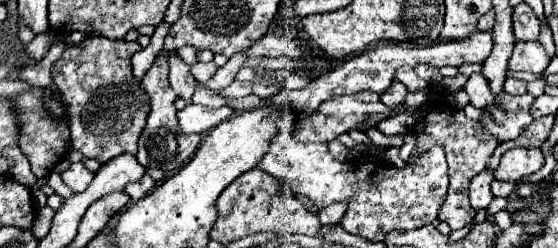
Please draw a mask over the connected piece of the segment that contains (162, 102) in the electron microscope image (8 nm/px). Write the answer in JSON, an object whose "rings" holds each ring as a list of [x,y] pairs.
{"rings":[[[156,59],[156,63],[152,65],[152,71],[148,71],[148,75],[144,77],[142,89],[148,93],[150,97],[150,115],[146,121],[146,127],[138,139],[138,163],[144,167],[156,167],[162,169],[166,173],[174,173],[180,167],[184,167],[188,163],[188,159],[196,153],[198,145],[200,145],[200,135],[188,135],[180,131],[178,125],[178,117],[176,117],[176,93],[168,83],[168,65],[160,63],[160,59]]]}

